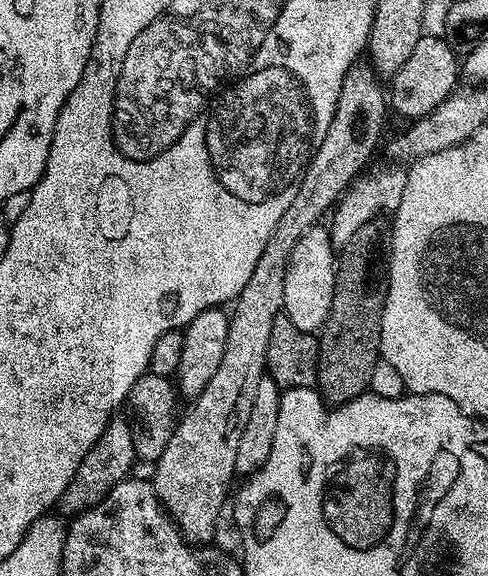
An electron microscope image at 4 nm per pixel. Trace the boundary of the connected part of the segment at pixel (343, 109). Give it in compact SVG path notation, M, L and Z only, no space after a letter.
M357 62L345 74L341 94L337 102L337 110L333 114L333 122L329 122L329 130L315 151L315 157L307 165L299 183L297 194L293 194L293 202L289 202L289 210L281 214L281 222L273 226L273 234L269 234L269 242L265 250L261 250L261 258L257 258L257 266L253 266L253 274L249 274L249 282L239 291L230 309L230 324L228 326L228 341L225 342L225 352L222 355L217 372L213 374L202 393L195 397L187 417L176 423L173 434L169 438L169 446L161 454L161 458L154 461L155 477L153 483L155 492L164 508L171 513L182 531L192 541L203 542L211 532L211 527L219 520L219 511L223 503L228 503L227 487L231 479L236 479L235 463L237 462L237 446L241 446L241 434L249 422L249 410L253 410L253 394L257 394L257 382L265 378L267 372L267 351L269 350L269 333L273 331L273 322L283 312L285 298L285 270L289 266L289 258L293 254L293 246L311 228L320 223L319 220L336 205L335 199L354 180L355 175L362 170L370 160L383 136L383 127L387 124L389 115L389 96L385 88L379 85L380 77L374 67L367 62Z

